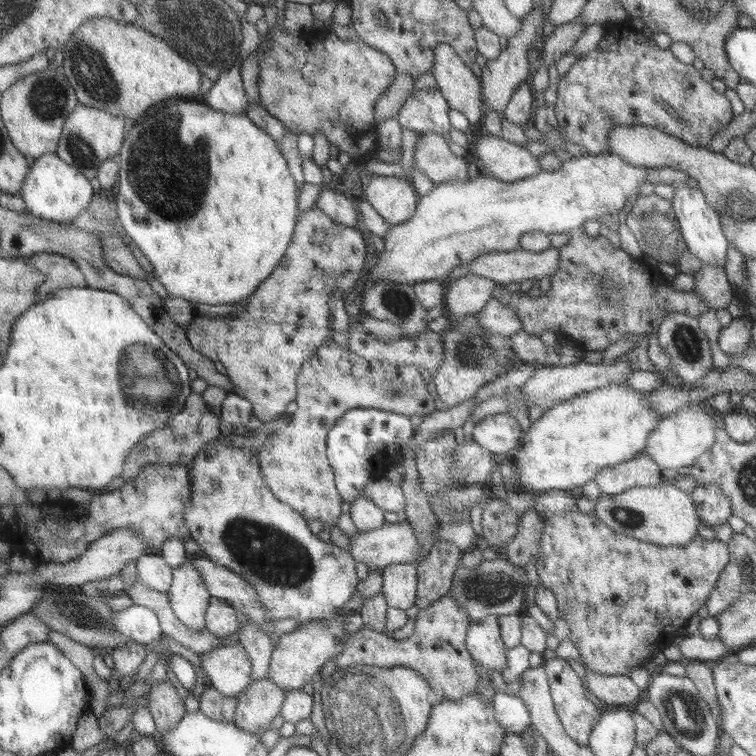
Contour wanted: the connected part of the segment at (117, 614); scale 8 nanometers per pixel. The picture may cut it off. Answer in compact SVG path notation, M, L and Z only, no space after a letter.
M136 604L122 612L113 610L111 624L126 640L142 645L158 641L163 634L157 614Z

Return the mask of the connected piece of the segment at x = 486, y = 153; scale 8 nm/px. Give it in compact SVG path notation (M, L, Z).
M493 135L482 136L471 148L469 156L480 172L501 181L516 182L541 171L539 156L531 154L522 145Z

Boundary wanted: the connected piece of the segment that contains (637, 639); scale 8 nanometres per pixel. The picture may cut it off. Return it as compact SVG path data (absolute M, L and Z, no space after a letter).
M572 505L568 511L564 513L556 513L548 519L545 519L544 531L542 531L539 539L540 553L535 561L536 573L540 576L541 584L554 593L558 602L560 611L560 619L565 620L570 627L570 642L578 649L584 666L591 672L599 673L607 676L629 676L632 667L641 666L650 661L654 653L663 651L668 648L676 636L681 636L682 628L688 622L688 618L692 618L698 610L704 606L706 600L710 599L711 593L718 586L720 576L731 563L730 546L717 540L705 540L704 538L696 539L690 545L680 547L664 547L663 545L649 544L648 541L640 541L635 538L625 536L624 533L617 533L614 529L608 527L604 521L600 521L600 517L596 513L584 514L578 509L578 505Z

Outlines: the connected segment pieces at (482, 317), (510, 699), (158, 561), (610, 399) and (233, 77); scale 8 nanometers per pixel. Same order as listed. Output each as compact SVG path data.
M492 298L478 314L478 323L490 333L507 337L522 331L522 321L518 319L516 311L496 298Z
M500 687L494 694L494 716L508 733L520 735L531 725L530 710L516 692L511 695Z
M157 553L142 554L133 560L137 581L155 592L168 593L174 584L174 570Z
M612 383L552 405L552 408L543 411L538 420L532 422L530 429L522 436L520 452L509 458L516 464L519 480L511 490L538 496L548 490L571 492L575 486L582 487L593 480L603 468L628 462L643 453L644 448L647 448L648 436L656 430L661 419L643 392L624 383Z
M238 59L233 68L213 82L212 89L203 98L203 103L224 113L247 114L249 104L241 79L242 60Z

